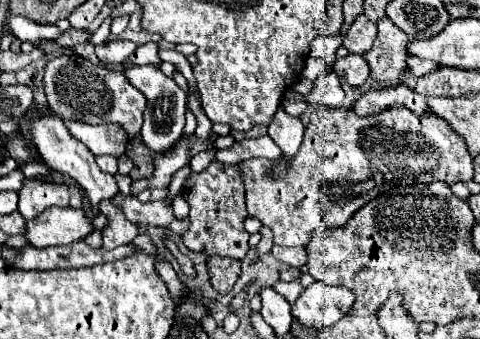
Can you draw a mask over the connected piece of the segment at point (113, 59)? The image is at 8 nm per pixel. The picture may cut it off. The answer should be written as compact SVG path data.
M110 40L106 44L96 46L96 56L102 64L122 64L138 46L128 40Z

